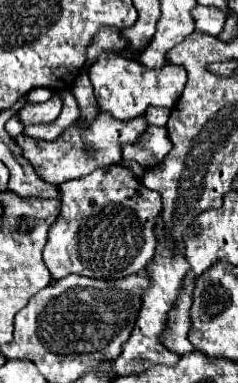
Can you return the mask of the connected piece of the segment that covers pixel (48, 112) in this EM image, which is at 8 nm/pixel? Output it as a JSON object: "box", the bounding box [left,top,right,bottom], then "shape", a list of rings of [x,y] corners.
{"box":[18,93,62,127],"shape":[[[54,93],[54,97],[46,103],[26,103],[18,111],[18,117],[24,127],[34,123],[52,123],[56,121],[56,115],[60,115],[60,109],[62,109],[62,99],[58,93]]]}

